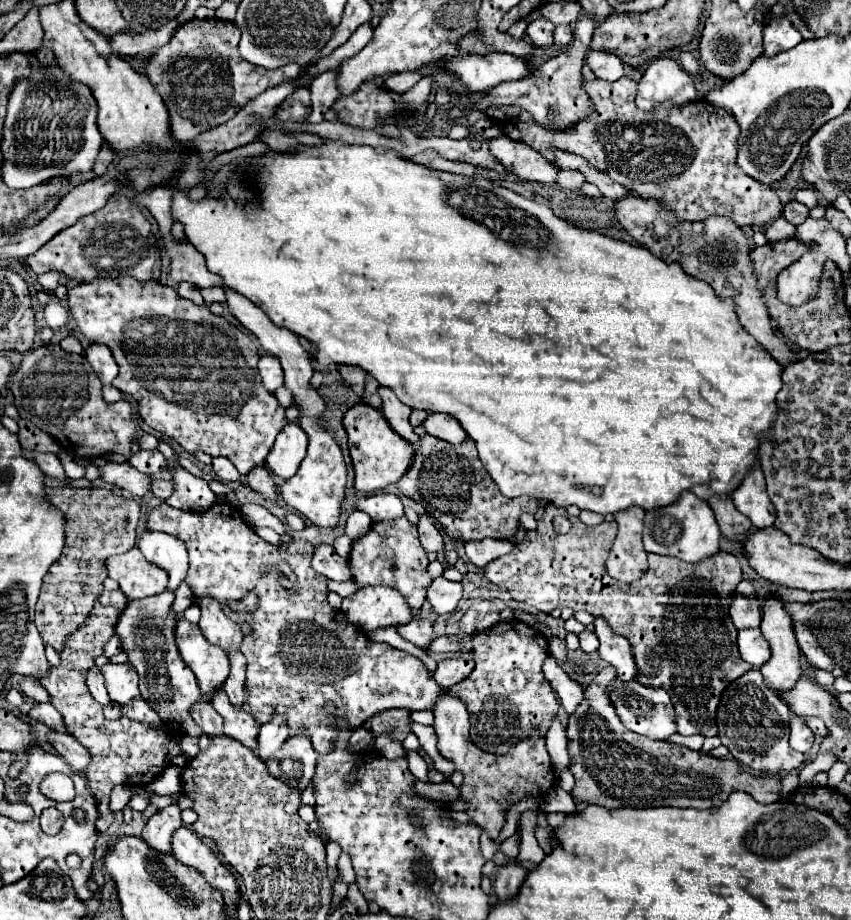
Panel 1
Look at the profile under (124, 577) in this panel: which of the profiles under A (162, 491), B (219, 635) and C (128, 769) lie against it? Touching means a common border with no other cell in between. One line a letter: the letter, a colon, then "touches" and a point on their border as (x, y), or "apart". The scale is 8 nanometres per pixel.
A: apart
B: apart
C: touches (124, 594)

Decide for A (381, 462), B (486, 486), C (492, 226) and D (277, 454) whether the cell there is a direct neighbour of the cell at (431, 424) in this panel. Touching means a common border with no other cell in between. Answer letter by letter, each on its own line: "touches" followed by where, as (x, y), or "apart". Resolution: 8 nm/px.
A: apart
B: touches (446, 440)
C: touches (454, 418)
D: apart

